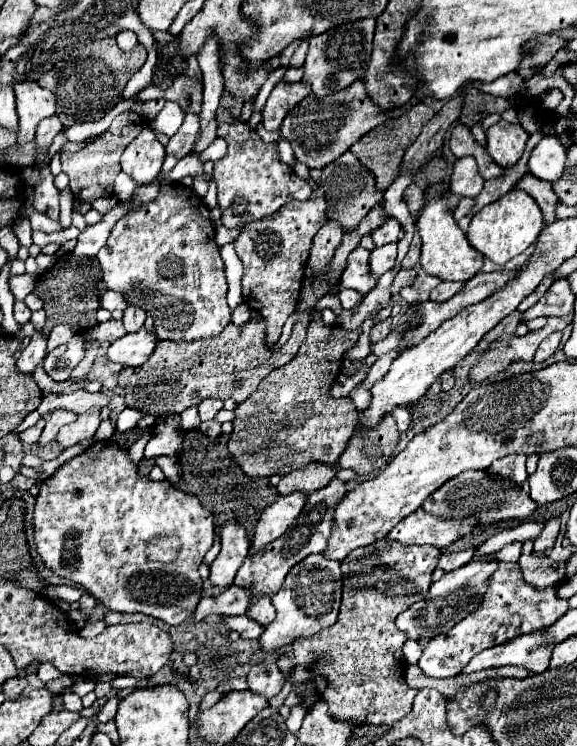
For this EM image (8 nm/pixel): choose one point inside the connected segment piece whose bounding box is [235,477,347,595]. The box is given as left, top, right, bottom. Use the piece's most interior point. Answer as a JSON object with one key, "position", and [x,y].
{"position":[264,571]}

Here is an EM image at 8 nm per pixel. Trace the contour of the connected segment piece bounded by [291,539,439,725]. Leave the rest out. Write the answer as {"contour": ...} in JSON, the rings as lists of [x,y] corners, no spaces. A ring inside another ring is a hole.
{"contour":[[[381,539],[367,547],[359,547],[351,551],[341,561],[343,571],[343,607],[339,611],[339,619],[335,625],[311,635],[311,637],[297,637],[293,641],[293,683],[313,681],[319,689],[321,697],[329,705],[329,713],[341,721],[357,721],[357,723],[373,723],[373,725],[393,725],[403,719],[411,711],[411,703],[415,699],[415,689],[409,689],[403,671],[405,659],[401,653],[403,643],[407,637],[399,633],[395,627],[395,615],[405,611],[411,603],[417,603],[427,593],[431,585],[431,573],[437,567],[439,549],[431,545],[401,545],[397,541]],[[313,653],[327,653],[333,665],[315,665]]]}

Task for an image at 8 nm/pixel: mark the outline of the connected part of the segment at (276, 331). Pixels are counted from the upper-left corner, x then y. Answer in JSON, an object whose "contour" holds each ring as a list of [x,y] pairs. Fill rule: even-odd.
{"contour":[[[323,197],[287,203],[275,215],[247,223],[233,243],[245,267],[243,301],[265,319],[269,349],[277,343],[287,317],[297,309],[311,241],[315,233],[327,223],[325,211],[327,203]]]}

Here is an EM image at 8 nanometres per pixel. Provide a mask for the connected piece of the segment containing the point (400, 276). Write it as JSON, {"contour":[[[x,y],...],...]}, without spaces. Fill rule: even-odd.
{"contour":[[[409,269],[409,271],[399,271],[397,275],[395,275],[395,279],[393,279],[393,285],[391,285],[391,293],[395,295],[401,287],[405,287],[405,285],[411,285],[413,283],[413,279],[415,279],[415,269]]]}

